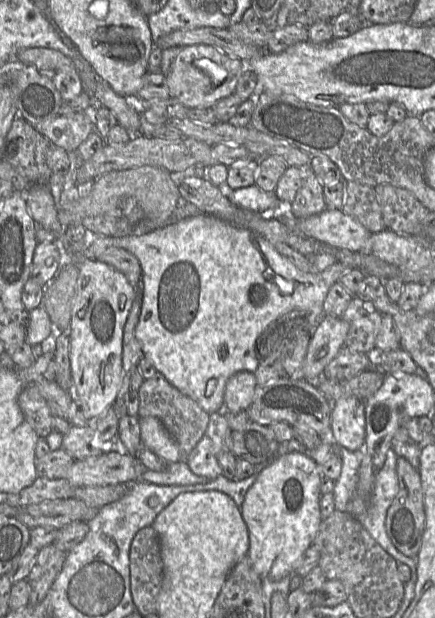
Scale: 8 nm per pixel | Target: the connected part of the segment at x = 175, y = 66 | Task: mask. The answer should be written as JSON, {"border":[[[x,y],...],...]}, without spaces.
{"border":[[[205,44],[184,46],[175,57],[166,81],[171,98],[187,108],[212,108],[219,100],[235,92],[245,63],[224,51]]]}

